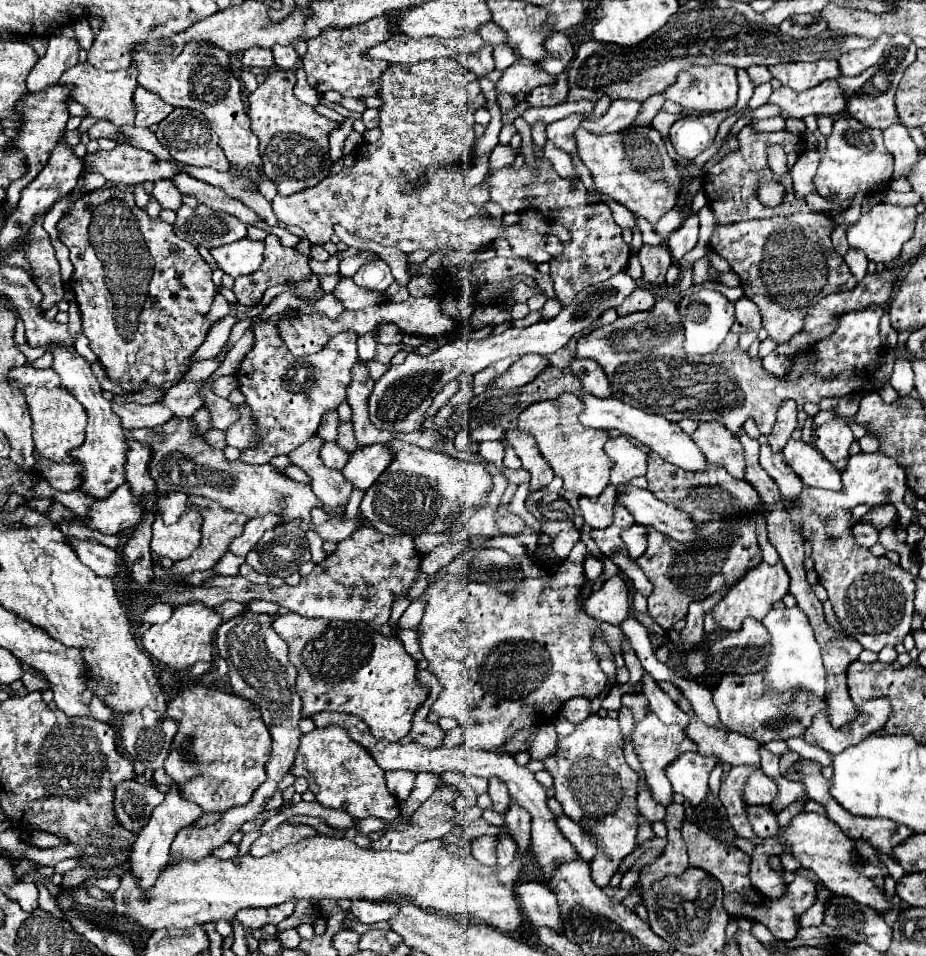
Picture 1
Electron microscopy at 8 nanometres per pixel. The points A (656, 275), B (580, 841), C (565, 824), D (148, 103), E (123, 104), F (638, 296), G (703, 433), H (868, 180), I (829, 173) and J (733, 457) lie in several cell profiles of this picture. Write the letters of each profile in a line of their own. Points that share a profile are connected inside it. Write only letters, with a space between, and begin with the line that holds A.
A
B C
D
E
F
G J
H I

